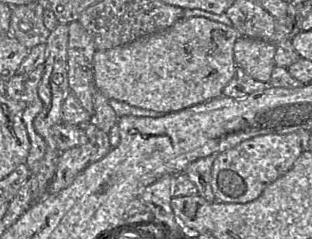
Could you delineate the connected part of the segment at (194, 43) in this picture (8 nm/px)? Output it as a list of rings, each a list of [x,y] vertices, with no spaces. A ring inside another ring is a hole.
[[[205,17],[183,18],[163,31],[109,50],[97,51],[93,64],[94,85],[109,100],[160,113],[176,112],[222,95],[224,87],[235,77],[237,66],[233,49],[240,37],[232,25],[224,25]]]

